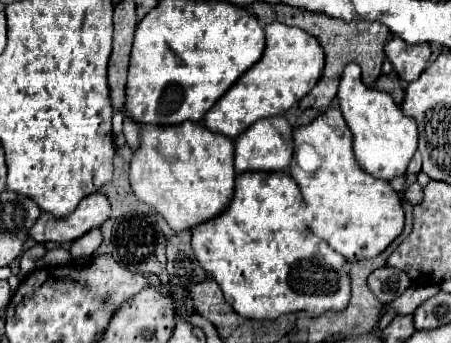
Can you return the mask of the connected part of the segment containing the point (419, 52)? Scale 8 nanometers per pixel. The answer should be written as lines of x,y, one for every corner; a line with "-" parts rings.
396,35
388,39
386,57
394,65
394,71
400,75
400,79
412,83
420,77
420,73
426,69
430,61
430,47
428,45
410,45

